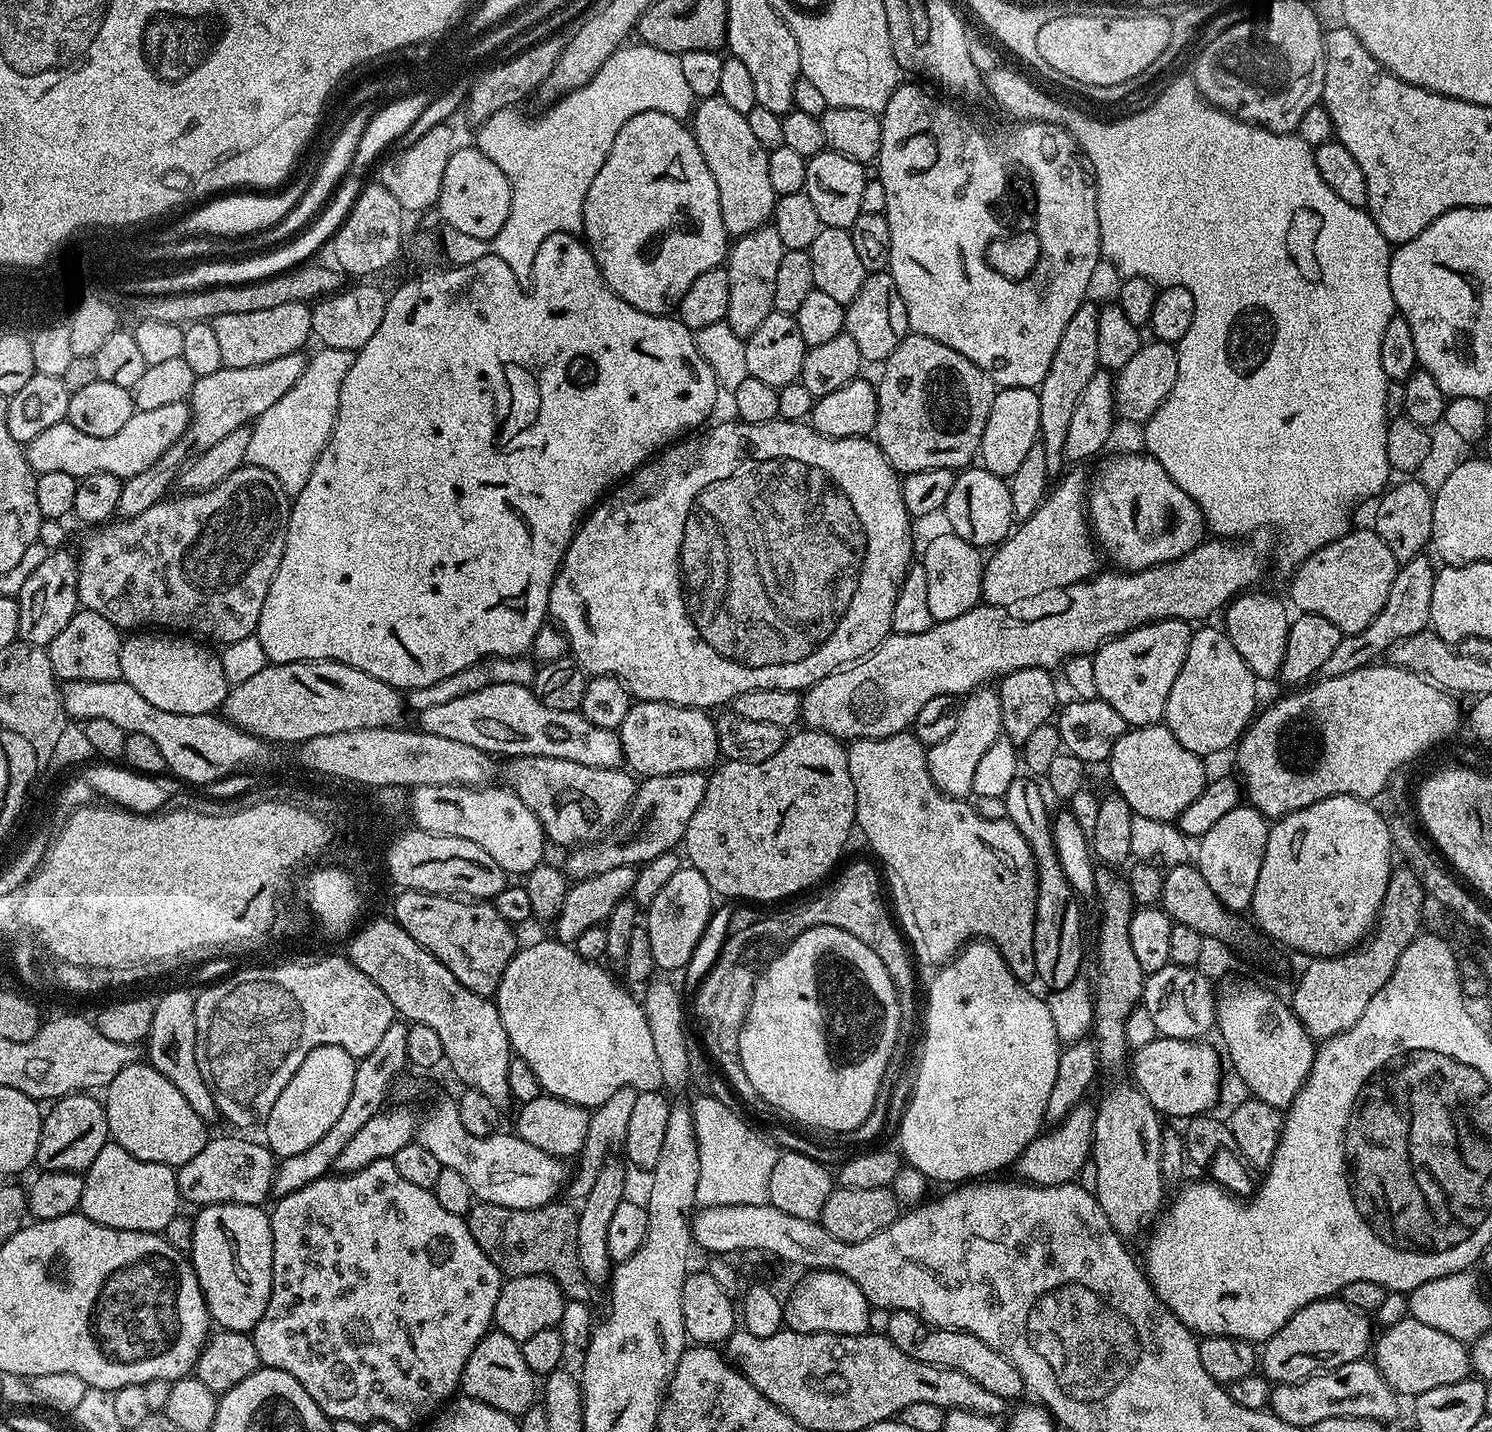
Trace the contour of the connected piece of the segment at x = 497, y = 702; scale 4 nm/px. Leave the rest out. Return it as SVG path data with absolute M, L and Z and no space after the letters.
M487 684L442 706L426 706L426 710L419 712L418 720L419 731L466 742L466 746L474 746L496 758L566 758L566 762L599 768L617 767L624 758L619 735L613 729L594 726L579 711L550 710L526 684Z

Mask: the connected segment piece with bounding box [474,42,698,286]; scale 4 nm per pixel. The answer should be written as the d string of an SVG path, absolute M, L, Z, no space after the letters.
M647 42L635 43L621 46L610 54L610 58L603 62L602 68L588 82L549 103L541 116L523 116L520 110L510 107L498 110L475 129L474 146L506 174L512 187L509 217L497 236L490 241L490 252L510 266L514 278L522 286L529 283L530 266L536 261L538 246L542 246L550 234L576 234L583 229L584 203L590 182L594 182L598 170L602 170L602 162L606 162L606 154L610 154L610 146L614 146L618 130L622 130L622 126L626 126L634 114L642 114L646 110L658 110L679 120L691 117L694 111L698 97L686 82L679 55L658 50Z

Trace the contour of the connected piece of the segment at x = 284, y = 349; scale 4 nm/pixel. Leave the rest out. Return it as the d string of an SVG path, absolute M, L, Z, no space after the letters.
M287 304L270 310L250 310L250 314L222 314L210 323L224 367L262 366L274 362L274 358L282 358L282 354L294 354L305 347L303 344L312 336L312 308L308 304Z

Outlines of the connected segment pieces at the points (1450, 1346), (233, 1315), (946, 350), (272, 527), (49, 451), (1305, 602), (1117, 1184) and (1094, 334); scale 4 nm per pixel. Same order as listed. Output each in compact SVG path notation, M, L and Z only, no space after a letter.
M1411 1314L1383 1331L1374 1340L1374 1363L1382 1378L1401 1397L1415 1398L1426 1390L1434 1390L1434 1386L1450 1386L1450 1382L1462 1382L1473 1375L1470 1348L1465 1341L1450 1338L1450 1334L1418 1322Z
M206 1204L192 1221L190 1259L211 1323L225 1332L251 1333L270 1302L274 1270L272 1217L255 1204Z
M909 334L905 336L902 342L898 342L894 354L890 354L888 359L883 361L882 368L884 368L884 373L881 374L880 380L878 379L876 384L876 397L880 409L876 419L874 439L876 445L882 450L882 454L886 454L886 458L892 463L892 467L896 469L897 473L903 474L914 470L934 470L935 468L963 470L969 467L980 451L982 430L986 430L986 418L990 418L990 406L994 406L994 398L998 391L996 383L981 368L974 366L974 362L970 362L970 358L962 358L962 354L958 354L958 350L950 350L950 346L942 346L942 342L934 342L934 338L926 338L915 334Z
M245 463L243 468L234 470L221 484L215 484L213 488L208 488L205 492L189 491L187 494L180 495L184 496L174 497L173 495L171 498L159 500L157 504L150 506L150 510L142 510L142 514L129 520L116 518L109 523L93 527L89 531L92 533L81 542L80 552L78 551L79 607L94 610L94 614L102 614L106 622L110 622L115 628L121 630L127 630L127 628L132 628L128 630L144 630L149 626L155 626L160 630L175 630L180 634L191 634L205 641L217 640L220 646L238 642L255 633L262 614L262 602L266 602L270 582L282 562L288 533L290 497L285 492L282 482L278 482L278 478L270 474L270 470L250 463Z
M173 402L171 406L162 406L159 410L133 411L130 422L118 430L118 434L110 434L110 438L94 438L94 434L82 434L78 426L67 422L58 426L50 426L38 438L34 438L24 448L24 456L28 465L37 474L50 474L53 470L62 470L62 474L70 474L77 478L90 474L114 474L125 481L134 474L142 474L142 470L150 470L174 442L182 438L188 428L190 408L185 402Z
M1353 527L1342 538L1322 546L1317 552L1306 557L1302 563L1295 565L1293 572L1296 573L1288 584L1287 599L1297 613L1318 614L1322 618L1327 618L1329 622L1334 622L1334 626L1338 626L1343 635L1353 636L1366 630L1366 626L1370 626L1370 622L1378 618L1378 610L1386 606L1386 598L1390 598L1390 586L1394 586L1397 567L1398 562L1394 554L1390 554L1386 542L1382 542L1382 538L1375 530L1371 527Z
M1128 1082L1110 1089L1096 1108L1096 1121L1090 1133L1090 1164L1096 1167L1094 1195L1121 1238L1136 1236L1143 1228L1151 1229L1165 1203L1166 1185L1160 1179L1160 1120L1161 1113L1150 1106L1139 1088Z
M1086 302L1074 310L1074 318L1070 318L1066 330L1062 330L1062 338L1058 342L1058 350L1054 350L1054 358L1050 361L1050 370L1046 370L1046 378L1038 385L1038 422L1040 435L1038 442L1046 454L1046 466L1049 473L1060 474L1065 471L1064 446L1066 433L1070 430L1070 417L1074 415L1074 406L1078 403L1078 394L1086 387L1086 382L1094 378L1098 371L1098 314L1100 308Z

